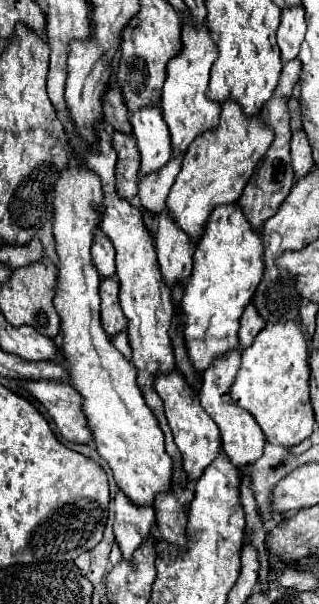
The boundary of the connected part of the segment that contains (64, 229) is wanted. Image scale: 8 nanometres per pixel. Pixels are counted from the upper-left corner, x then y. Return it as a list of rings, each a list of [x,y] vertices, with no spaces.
[[[70,160],[56,184],[54,198],[54,236],[56,252],[60,256],[54,306],[62,318],[62,350],[70,368],[70,384],[84,396],[82,406],[88,426],[94,432],[98,454],[112,468],[120,490],[136,506],[144,506],[136,508],[122,492],[118,492],[114,498],[116,542],[124,560],[132,564],[134,552],[142,546],[142,542],[158,542],[154,538],[156,516],[154,508],[150,506],[154,506],[158,494],[172,490],[172,460],[164,450],[164,434],[158,428],[156,416],[146,406],[142,392],[138,390],[134,366],[122,354],[118,354],[100,324],[100,274],[90,254],[92,236],[100,222],[98,206],[102,206],[100,180],[76,160]]]

